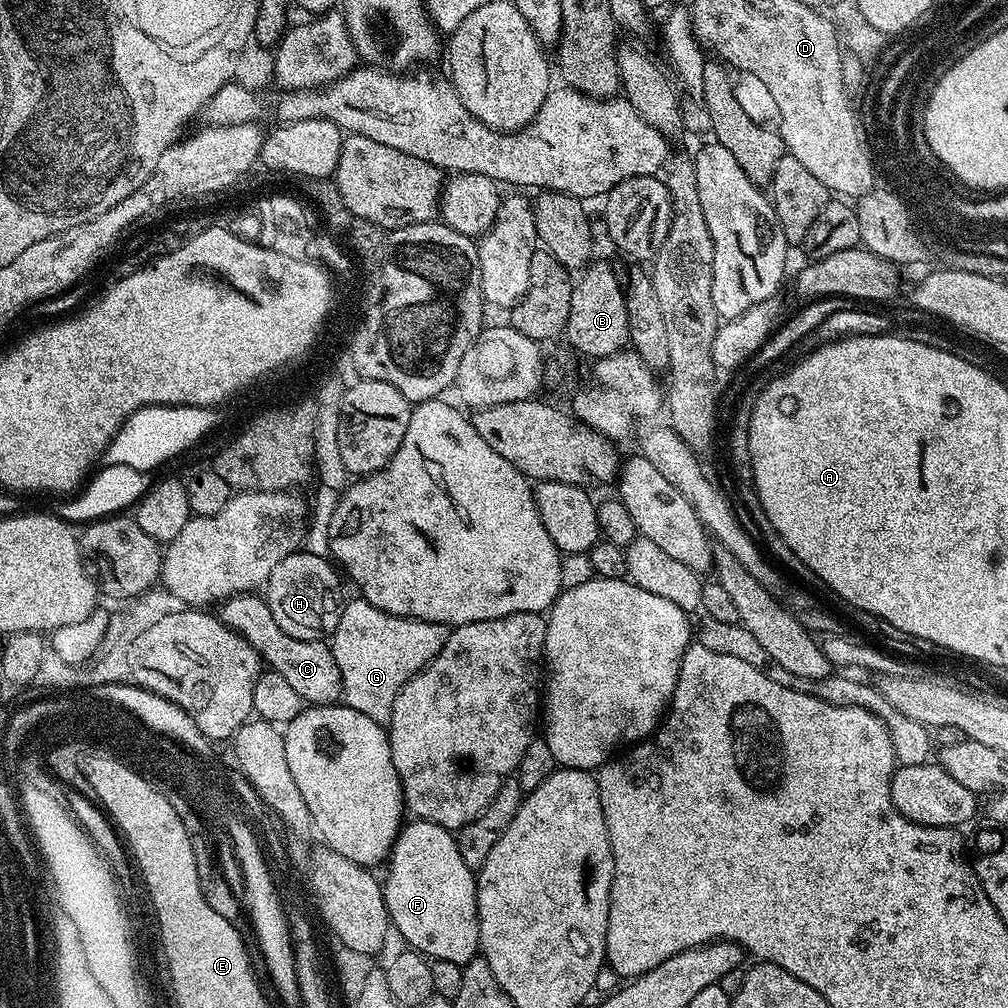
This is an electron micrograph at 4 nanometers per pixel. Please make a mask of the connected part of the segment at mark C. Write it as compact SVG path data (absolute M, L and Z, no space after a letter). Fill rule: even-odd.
M256 594L229 596L219 608L219 620L238 633L271 671L282 674L282 679L296 691L298 698L304 700L305 705L335 704L341 699L340 671L331 647L324 640L303 640L286 634L286 630L274 622L268 603Z

